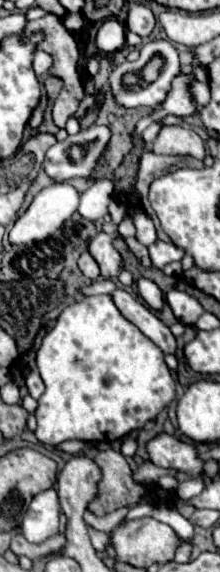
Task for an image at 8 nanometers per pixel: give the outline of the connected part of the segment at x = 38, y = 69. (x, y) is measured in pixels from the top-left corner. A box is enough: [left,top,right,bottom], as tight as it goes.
[33,52,51,76]

